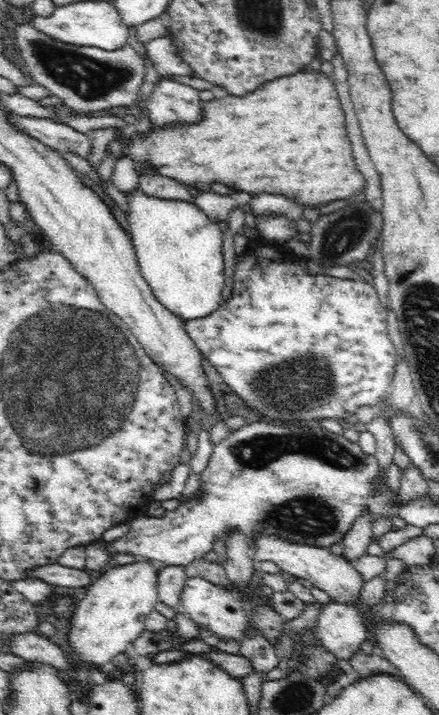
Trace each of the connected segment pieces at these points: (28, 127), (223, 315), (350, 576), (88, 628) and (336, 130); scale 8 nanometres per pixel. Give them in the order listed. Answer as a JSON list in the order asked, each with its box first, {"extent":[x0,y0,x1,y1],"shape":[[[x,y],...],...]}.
[{"extent":[6,109,92,158],"shape":[[[6,109],[6,113],[8,113],[8,119],[10,119],[12,125],[16,125],[16,128],[32,135],[42,144],[60,153],[74,152],[82,158],[89,158],[88,154],[90,154],[90,148],[92,148],[89,134],[76,131],[65,123],[35,117],[22,117],[8,109]]]},{"extent":[184,243,398,425],"shape":[[[271,243],[258,248],[248,248],[242,255],[235,256],[233,288],[230,298],[222,302],[218,310],[204,318],[194,318],[184,322],[186,332],[194,344],[200,349],[211,366],[216,368],[224,382],[246,403],[248,409],[255,414],[270,416],[270,419],[282,420],[282,424],[314,424],[318,425],[320,419],[344,420],[349,415],[355,415],[357,409],[363,406],[385,406],[386,398],[392,395],[394,372],[396,372],[396,356],[398,350],[388,336],[386,326],[386,310],[380,304],[380,298],[371,283],[356,282],[350,278],[325,276],[312,276],[303,271],[302,266],[295,265],[288,252],[277,248]]]},{"extent":[250,534,365,604],"shape":[[[258,534],[254,538],[254,544],[250,548],[254,559],[270,560],[278,565],[286,575],[291,574],[298,579],[308,580],[312,586],[324,590],[331,598],[331,602],[339,602],[340,604],[356,602],[358,594],[362,590],[362,584],[365,582],[360,572],[351,563],[348,563],[345,557],[334,555],[328,548],[288,542],[277,536],[264,536],[263,534]]]},{"extent":[68,560,158,668],"shape":[[[136,560],[135,563],[127,565],[118,565],[114,568],[112,565],[108,568],[108,572],[102,571],[98,580],[88,583],[84,598],[78,602],[78,610],[74,610],[72,614],[72,626],[68,630],[68,642],[70,642],[70,650],[74,660],[80,660],[78,666],[88,666],[100,668],[109,666],[118,654],[127,652],[131,645],[142,632],[144,632],[144,616],[152,612],[158,604],[158,564],[148,560]]]},{"extent":[108,70,366,207],"shape":[[[306,70],[296,74],[278,76],[263,83],[262,86],[256,87],[255,90],[246,91],[242,94],[242,98],[236,98],[236,95],[234,95],[226,96],[226,98],[218,98],[214,102],[206,102],[204,104],[204,114],[206,114],[206,120],[200,126],[188,126],[188,128],[180,128],[178,126],[178,128],[168,128],[168,130],[154,130],[152,128],[152,132],[150,132],[148,138],[134,138],[132,146],[128,146],[128,148],[124,148],[120,142],[112,142],[108,146],[108,150],[114,156],[132,156],[134,163],[136,163],[136,171],[140,174],[144,172],[143,168],[148,165],[153,172],[158,172],[162,176],[172,178],[180,183],[198,184],[200,182],[200,184],[210,184],[210,182],[220,182],[221,185],[229,186],[233,190],[238,190],[242,193],[252,193],[253,195],[260,193],[282,195],[288,199],[292,198],[292,200],[296,200],[298,204],[306,204],[306,206],[316,207],[316,204],[321,205],[332,202],[333,200],[344,200],[364,192],[366,180],[362,176],[362,172],[358,170],[358,166],[352,155],[352,144],[346,131],[346,118],[342,111],[342,104],[340,103],[336,86],[329,78],[329,75],[322,71]]]}]

